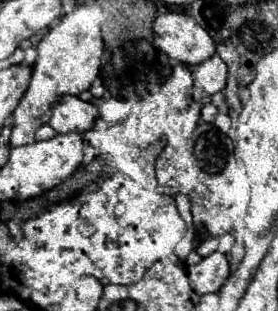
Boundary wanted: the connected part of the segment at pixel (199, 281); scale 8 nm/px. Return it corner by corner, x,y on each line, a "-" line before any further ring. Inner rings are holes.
214,251
214,253
206,255
198,265
190,265
188,277
190,277
196,293
206,295
206,293
218,293
222,283
230,275
230,271
232,271
232,267
230,267
228,257
220,251

